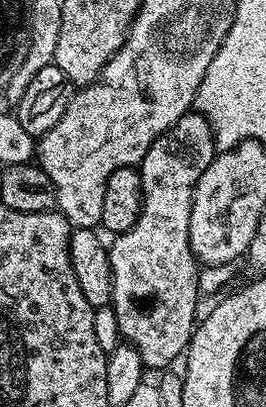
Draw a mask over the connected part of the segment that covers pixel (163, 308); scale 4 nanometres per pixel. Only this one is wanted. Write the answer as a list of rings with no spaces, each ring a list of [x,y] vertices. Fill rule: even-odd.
[[[188,113],[173,124],[167,134],[157,137],[145,153],[137,170],[143,186],[143,211],[128,231],[120,231],[110,240],[111,272],[113,273],[113,293],[111,306],[117,317],[119,334],[135,348],[144,368],[167,369],[175,358],[186,352],[191,341],[191,333],[197,326],[197,314],[201,292],[199,289],[200,264],[195,258],[189,241],[189,217],[195,200],[195,186],[215,160],[217,148],[211,122],[206,115]]]

